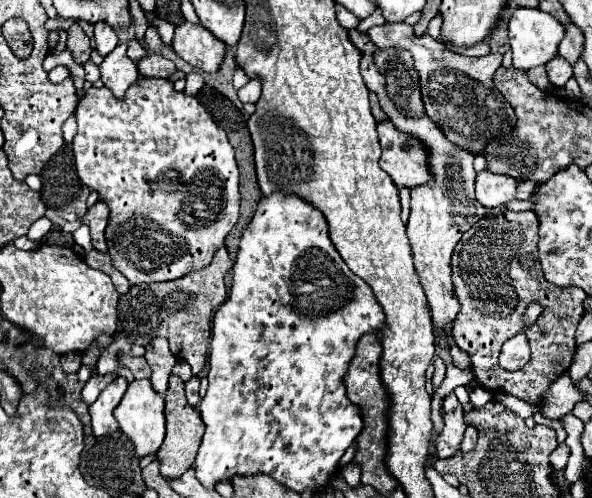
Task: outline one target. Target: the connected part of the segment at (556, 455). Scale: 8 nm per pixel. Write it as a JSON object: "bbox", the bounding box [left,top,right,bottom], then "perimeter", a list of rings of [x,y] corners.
{"bbox":[551,444,569,470],"perimeter":[[[559,444],[553,454],[551,454],[551,464],[555,470],[565,470],[567,466],[567,460],[569,460],[569,446],[567,444]]]}

